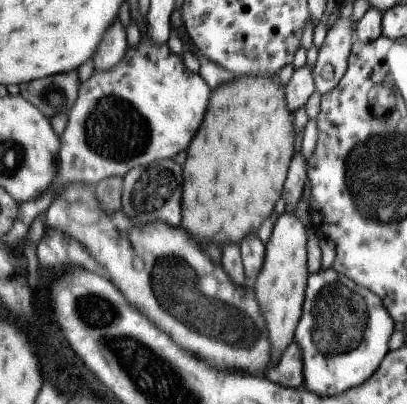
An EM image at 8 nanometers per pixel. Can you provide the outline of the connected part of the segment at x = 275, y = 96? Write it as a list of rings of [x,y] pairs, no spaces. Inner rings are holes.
[[[276,75],[233,76],[233,81],[221,83],[213,90],[213,107],[193,147],[189,147],[189,159],[185,165],[185,231],[199,243],[239,243],[245,235],[255,233],[261,221],[271,213],[273,205],[281,197],[282,187],[290,159],[293,156],[295,131],[285,105],[285,93]]]

